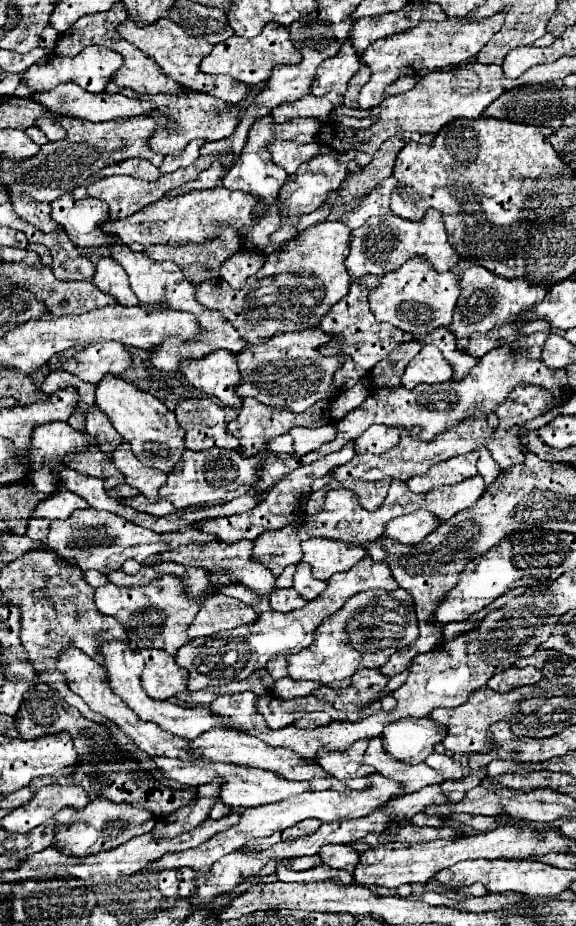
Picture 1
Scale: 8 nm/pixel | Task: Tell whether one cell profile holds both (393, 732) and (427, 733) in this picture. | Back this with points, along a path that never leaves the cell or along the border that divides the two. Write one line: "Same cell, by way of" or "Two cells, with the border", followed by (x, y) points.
Same cell, by way of (410, 732)

